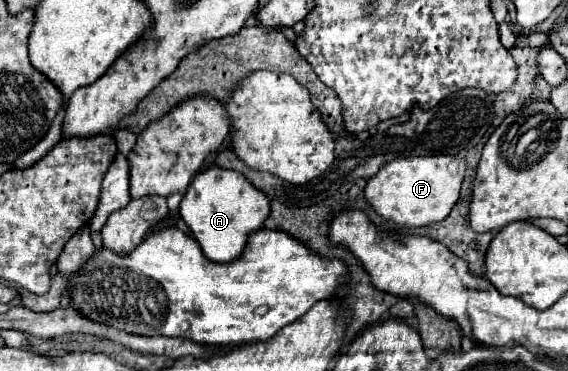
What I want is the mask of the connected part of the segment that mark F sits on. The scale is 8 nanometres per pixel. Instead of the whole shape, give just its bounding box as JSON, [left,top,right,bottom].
[364,155,466,227]

